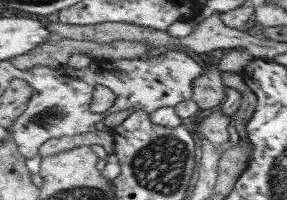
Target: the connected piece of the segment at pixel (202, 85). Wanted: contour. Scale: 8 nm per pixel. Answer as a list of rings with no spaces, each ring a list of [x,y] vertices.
[[[213,63],[206,67],[205,73],[193,83],[193,97],[190,100],[196,101],[201,109],[212,110],[218,106],[225,91],[220,75],[221,72]]]

